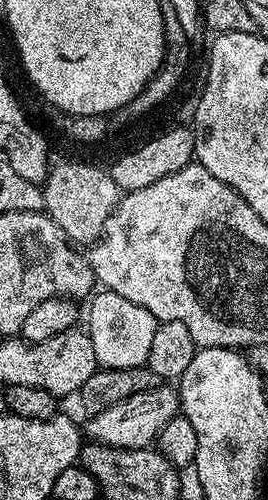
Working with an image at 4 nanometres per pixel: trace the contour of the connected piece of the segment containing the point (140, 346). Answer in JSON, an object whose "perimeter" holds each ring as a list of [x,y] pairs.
{"perimeter":[[[109,291],[95,292],[89,298],[88,304],[88,332],[92,339],[92,351],[96,351],[99,366],[103,369],[143,368],[160,322],[144,307],[136,307],[136,303],[124,299],[124,295],[116,295]]]}

